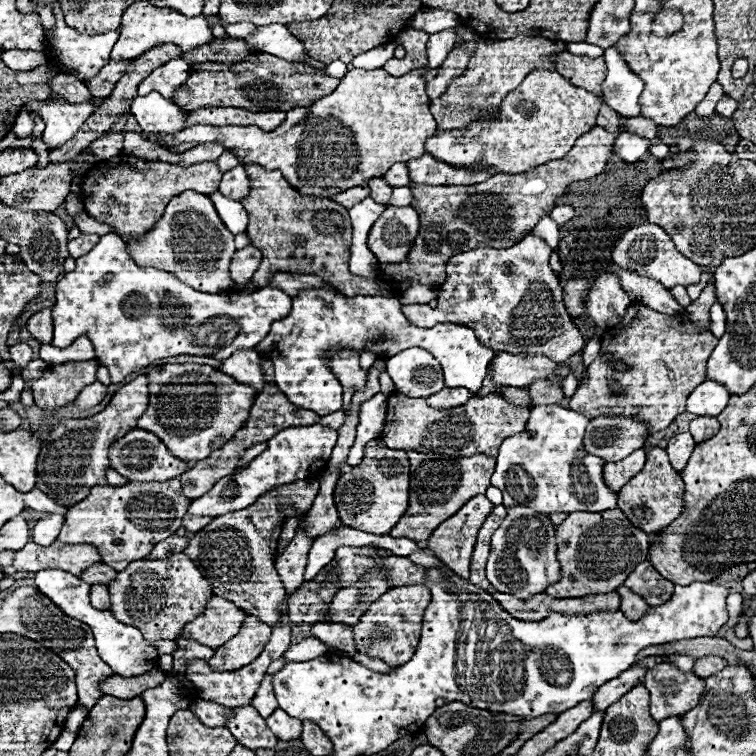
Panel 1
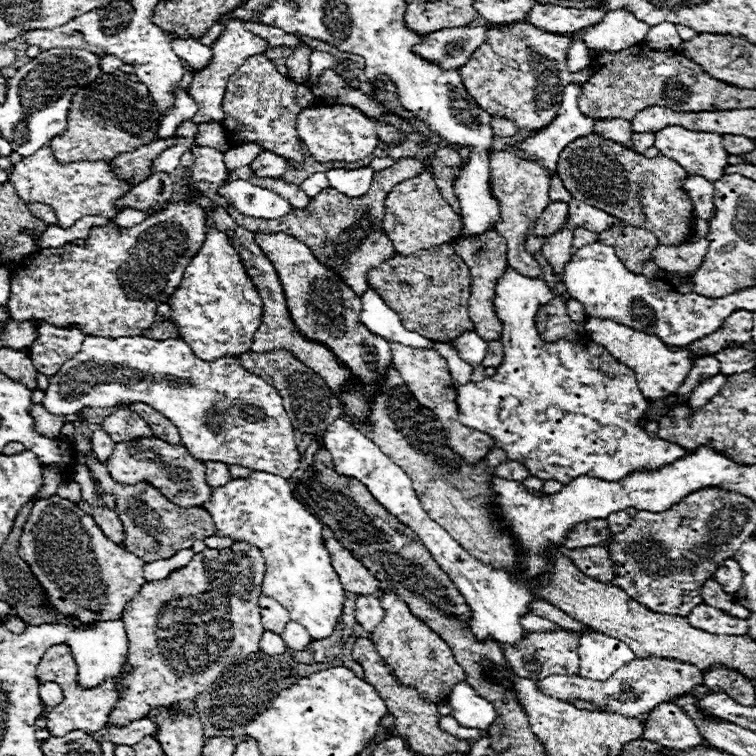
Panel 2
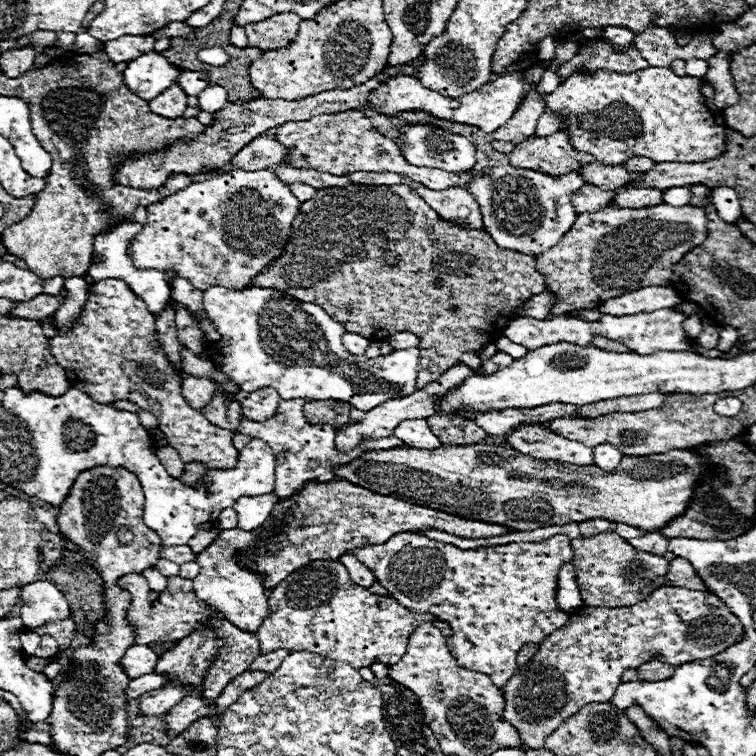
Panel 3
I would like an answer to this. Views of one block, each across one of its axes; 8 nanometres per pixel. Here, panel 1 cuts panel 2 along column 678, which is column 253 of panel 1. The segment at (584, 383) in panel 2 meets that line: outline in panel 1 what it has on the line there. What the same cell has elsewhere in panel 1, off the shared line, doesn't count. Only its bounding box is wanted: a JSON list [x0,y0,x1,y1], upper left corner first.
[238,442,266,468]

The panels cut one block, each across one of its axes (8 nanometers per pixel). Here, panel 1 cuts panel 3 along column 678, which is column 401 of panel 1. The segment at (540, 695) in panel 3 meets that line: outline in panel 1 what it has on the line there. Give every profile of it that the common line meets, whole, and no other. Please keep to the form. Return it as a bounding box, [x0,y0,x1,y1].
[352,584,430,666]

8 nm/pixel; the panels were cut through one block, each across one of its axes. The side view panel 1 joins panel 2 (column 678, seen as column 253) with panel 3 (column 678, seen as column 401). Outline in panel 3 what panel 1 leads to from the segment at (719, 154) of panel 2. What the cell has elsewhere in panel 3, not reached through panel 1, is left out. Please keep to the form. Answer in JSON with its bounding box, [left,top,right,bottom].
[542,66,726,166]

